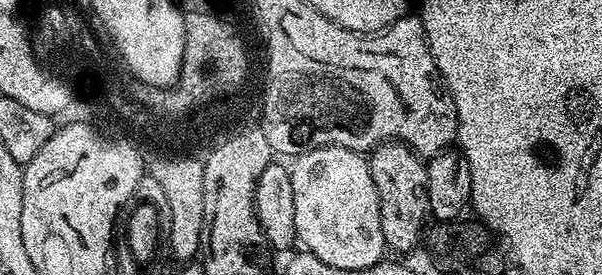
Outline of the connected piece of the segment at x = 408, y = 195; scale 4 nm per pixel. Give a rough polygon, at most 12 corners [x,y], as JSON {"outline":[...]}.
{"outline":[[389,139],[367,160],[385,244],[408,254],[429,213],[426,162]]}

